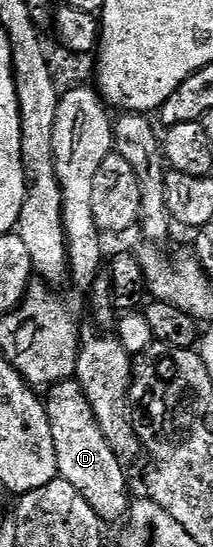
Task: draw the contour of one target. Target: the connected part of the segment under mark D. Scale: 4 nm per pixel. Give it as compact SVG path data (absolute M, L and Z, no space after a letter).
M66 379L63 383L56 383L45 392L44 402L48 413L48 425L52 425L52 445L56 445L56 465L61 479L68 481L88 505L101 517L103 524L121 524L127 518L132 502L130 487L126 484L126 471L122 468L119 452L115 444L107 439L103 424L98 422L98 412L92 409L84 389L74 379Z

